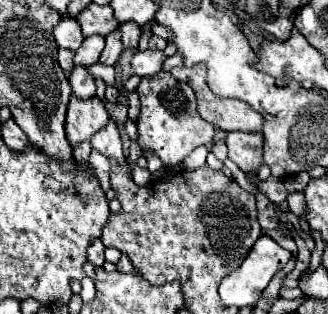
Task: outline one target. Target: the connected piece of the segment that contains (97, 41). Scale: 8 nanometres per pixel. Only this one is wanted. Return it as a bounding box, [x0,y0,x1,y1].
[74,35,104,65]

